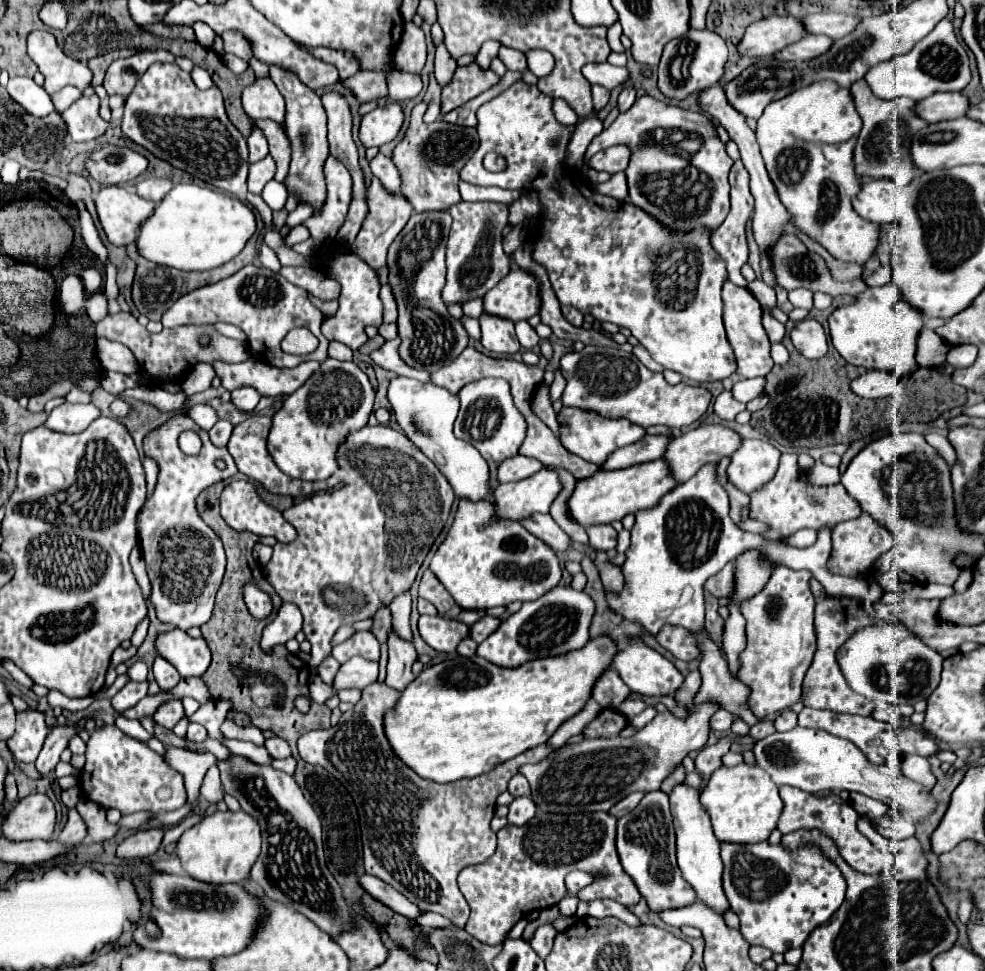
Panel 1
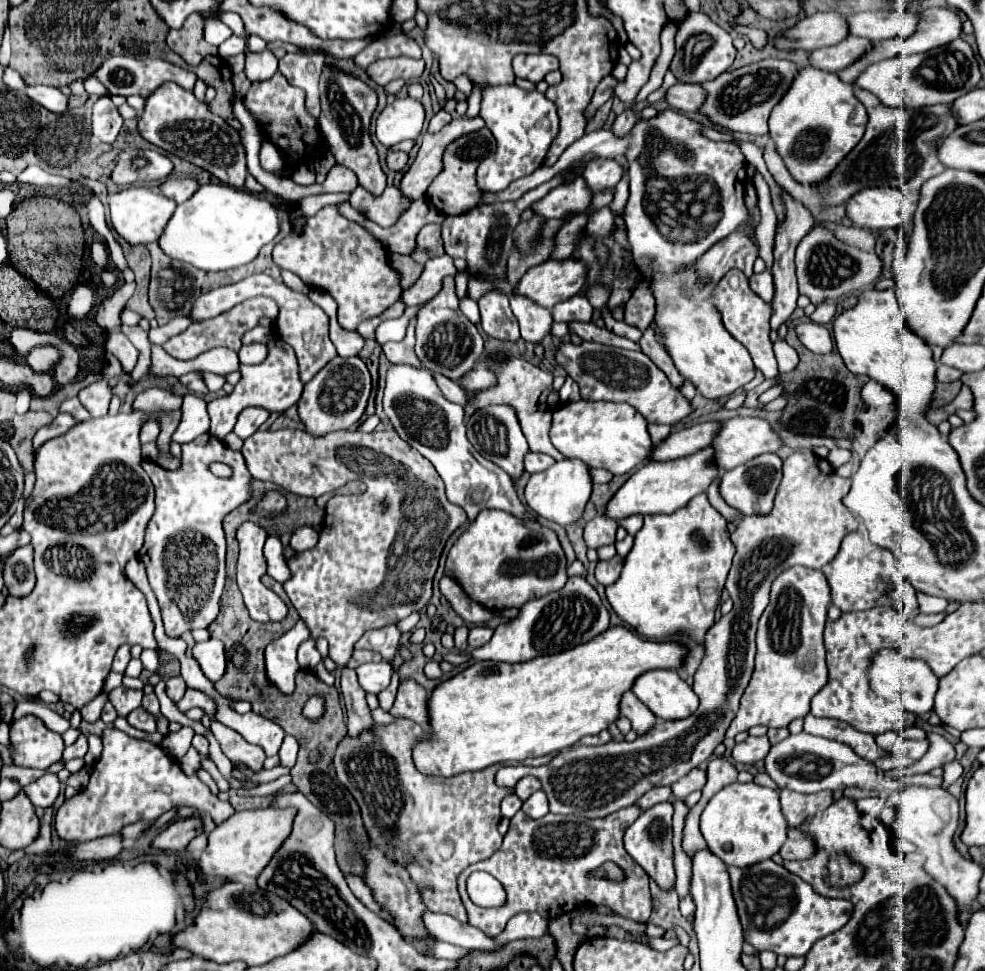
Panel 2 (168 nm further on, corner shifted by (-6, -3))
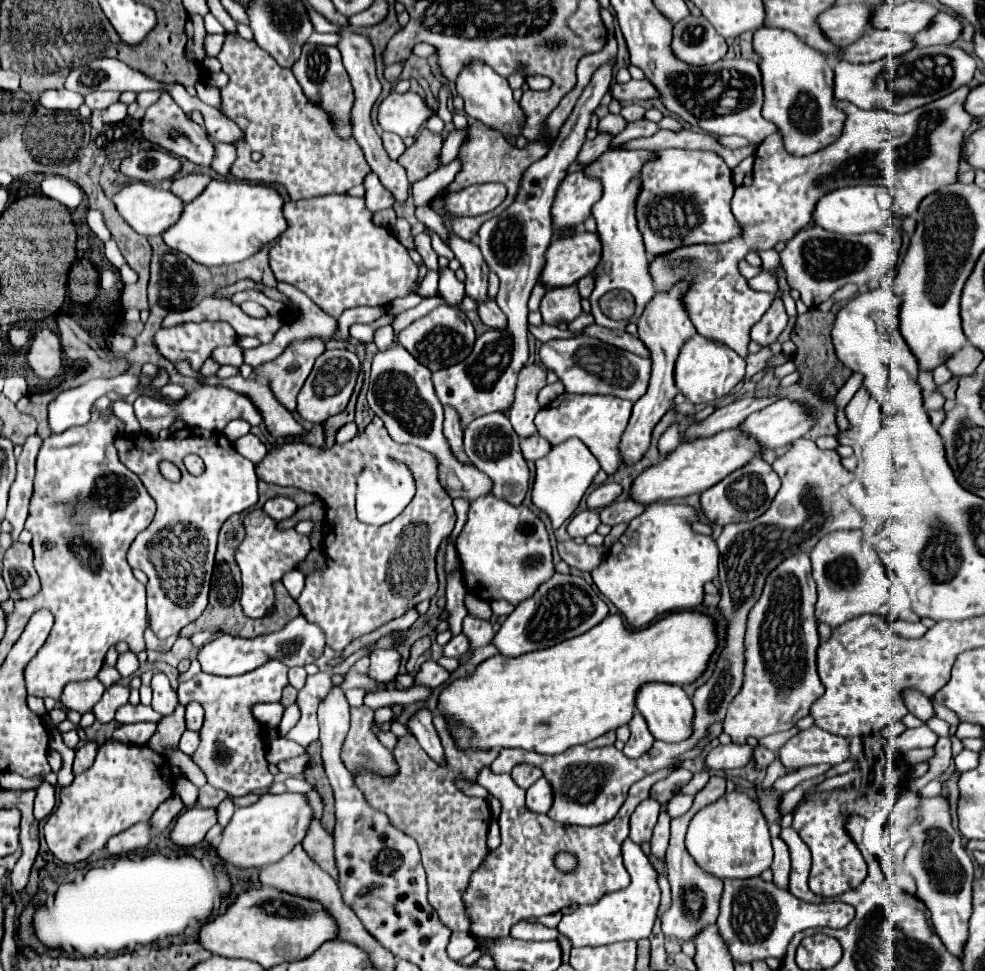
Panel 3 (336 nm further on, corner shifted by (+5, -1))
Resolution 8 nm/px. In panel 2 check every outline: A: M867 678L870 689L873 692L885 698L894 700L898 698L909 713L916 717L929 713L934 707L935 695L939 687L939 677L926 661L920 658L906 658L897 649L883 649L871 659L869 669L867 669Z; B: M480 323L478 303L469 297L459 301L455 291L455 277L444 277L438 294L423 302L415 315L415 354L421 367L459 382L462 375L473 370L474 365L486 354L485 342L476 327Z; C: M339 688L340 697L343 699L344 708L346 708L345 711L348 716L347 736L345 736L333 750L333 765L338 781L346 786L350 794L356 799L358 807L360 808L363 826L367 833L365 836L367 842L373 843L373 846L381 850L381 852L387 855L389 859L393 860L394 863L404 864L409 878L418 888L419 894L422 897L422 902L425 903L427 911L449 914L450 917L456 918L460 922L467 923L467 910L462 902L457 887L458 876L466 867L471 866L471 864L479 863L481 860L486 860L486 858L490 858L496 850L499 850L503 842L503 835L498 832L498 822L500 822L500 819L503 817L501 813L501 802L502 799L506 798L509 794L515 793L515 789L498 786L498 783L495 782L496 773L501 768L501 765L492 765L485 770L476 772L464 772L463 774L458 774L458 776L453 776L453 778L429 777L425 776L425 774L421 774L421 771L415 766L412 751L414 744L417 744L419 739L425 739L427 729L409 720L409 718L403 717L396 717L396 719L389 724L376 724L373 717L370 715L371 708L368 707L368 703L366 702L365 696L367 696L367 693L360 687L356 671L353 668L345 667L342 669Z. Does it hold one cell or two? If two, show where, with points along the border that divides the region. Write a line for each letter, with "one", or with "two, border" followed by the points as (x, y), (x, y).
A: one
B: two, border (459, 301), (459, 309), (475, 325)
C: two, border (374, 722), (369, 728), (355, 735), (347, 735)

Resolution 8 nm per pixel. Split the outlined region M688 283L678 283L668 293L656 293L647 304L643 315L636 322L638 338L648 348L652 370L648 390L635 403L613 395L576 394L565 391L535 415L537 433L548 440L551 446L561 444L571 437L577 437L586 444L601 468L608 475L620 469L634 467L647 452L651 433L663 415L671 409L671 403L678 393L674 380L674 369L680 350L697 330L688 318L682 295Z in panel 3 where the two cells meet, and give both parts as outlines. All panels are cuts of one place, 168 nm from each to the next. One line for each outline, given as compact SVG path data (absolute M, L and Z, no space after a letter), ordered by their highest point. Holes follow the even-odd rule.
M678 283L668 293L656 293L651 302L647 304L643 315L636 322L638 338L643 341L644 347L648 348L652 370L648 390L634 403L629 422L619 441L619 470L634 467L636 462L640 462L649 448L653 428L656 427L663 415L671 409L673 398L678 393L674 380L675 364L685 342L697 335L697 330L689 320L682 301L683 292L686 292L687 288L688 283Z
M565 391L535 415L537 433L548 440L551 446L577 437L586 444L601 468L608 475L619 470L619 441L629 422L634 402L613 395L576 394Z

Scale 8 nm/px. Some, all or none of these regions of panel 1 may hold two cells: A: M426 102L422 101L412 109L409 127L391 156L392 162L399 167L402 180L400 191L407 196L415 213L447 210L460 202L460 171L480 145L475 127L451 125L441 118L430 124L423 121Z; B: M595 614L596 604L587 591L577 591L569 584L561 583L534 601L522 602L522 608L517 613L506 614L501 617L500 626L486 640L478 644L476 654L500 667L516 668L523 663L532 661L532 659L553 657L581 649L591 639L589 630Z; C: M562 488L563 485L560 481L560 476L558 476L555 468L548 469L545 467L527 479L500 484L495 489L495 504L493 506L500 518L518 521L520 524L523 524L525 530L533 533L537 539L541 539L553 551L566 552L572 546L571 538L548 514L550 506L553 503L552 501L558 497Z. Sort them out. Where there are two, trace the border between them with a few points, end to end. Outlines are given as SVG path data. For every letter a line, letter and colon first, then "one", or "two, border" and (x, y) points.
A: one
B: one
C: two, border (547, 514), (542, 512), (532, 513), (525, 516), (519, 522)

